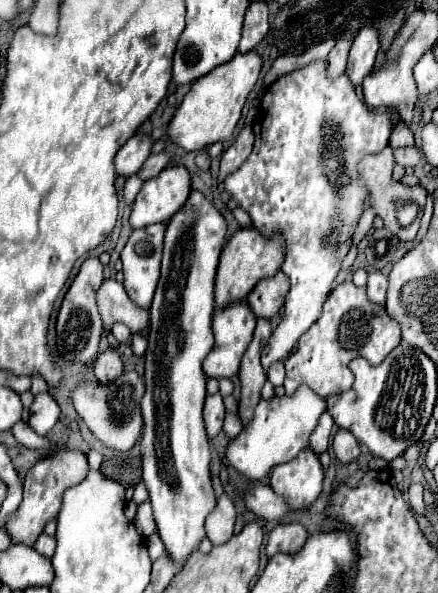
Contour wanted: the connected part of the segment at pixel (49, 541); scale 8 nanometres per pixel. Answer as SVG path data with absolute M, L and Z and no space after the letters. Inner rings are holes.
M46 533L40 535L40 539L36 541L34 549L36 549L38 553L46 555L46 557L52 557L52 553L54 553L54 549L56 549L56 537L54 537L54 535L46 535Z

